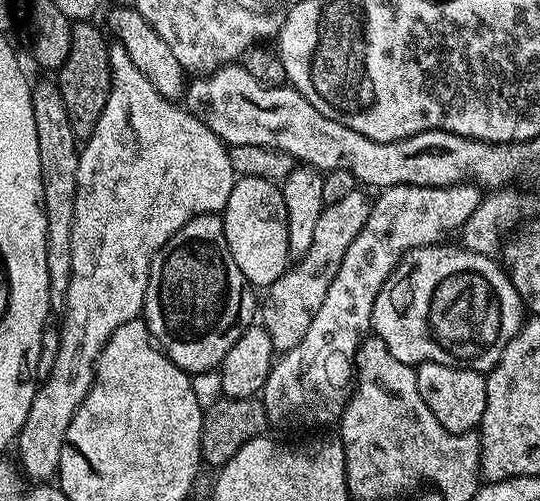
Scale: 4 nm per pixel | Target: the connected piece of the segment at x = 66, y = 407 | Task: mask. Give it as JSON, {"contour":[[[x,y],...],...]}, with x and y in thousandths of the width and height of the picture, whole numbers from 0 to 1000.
{"contour":[[[207,90],[206,190],[187,240],[180,240],[172,271],[152,285],[143,327],[143,399],[135,415],[131,473],[135,535],[120,613],[124,637],[107,661],[111,693],[96,747],[67,776],[54,830],[31,876],[33,928],[44,948],[50,944],[59,954],[59,964],[80,966],[107,948],[120,862],[128,862],[139,816],[157,798],[176,762],[176,723],[187,695],[224,647],[265,625],[280,513],[350,439],[413,421],[424,383],[435,373],[437,353],[417,285],[337,210],[298,192],[298,184],[254,144],[228,92]]]}

